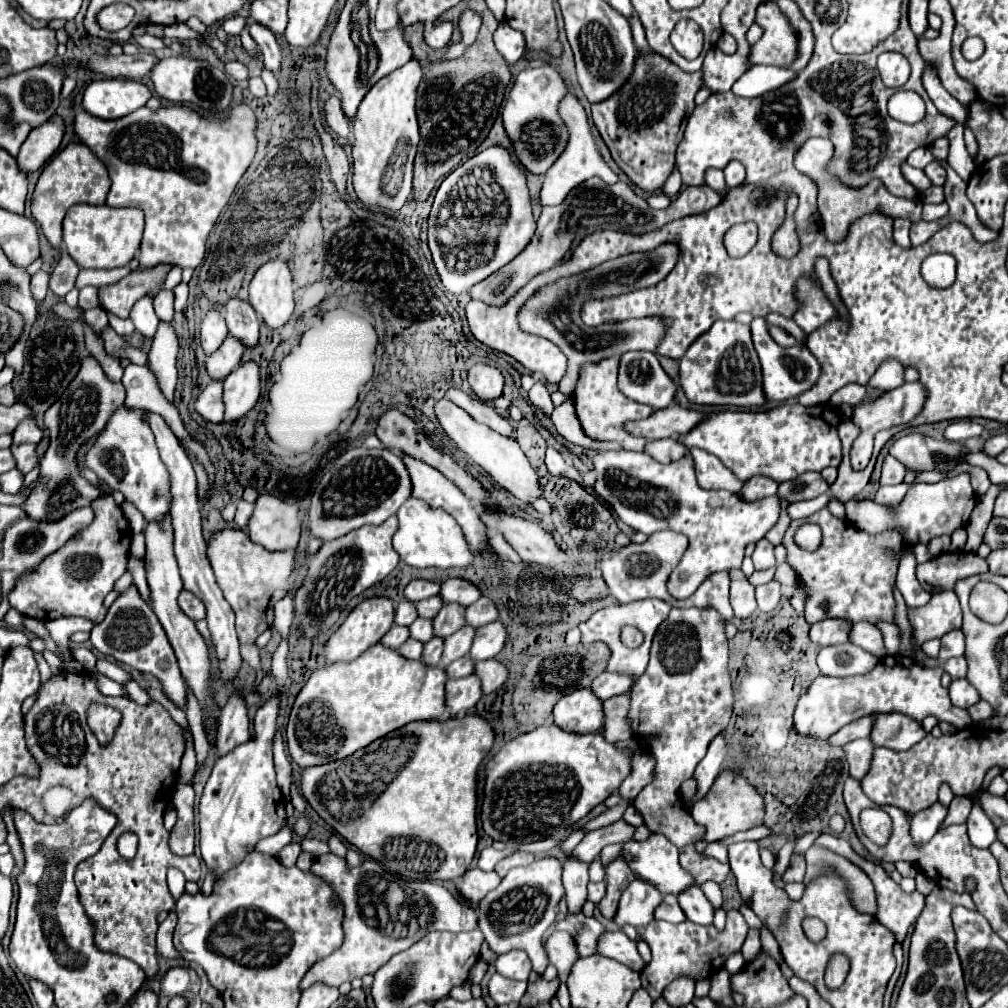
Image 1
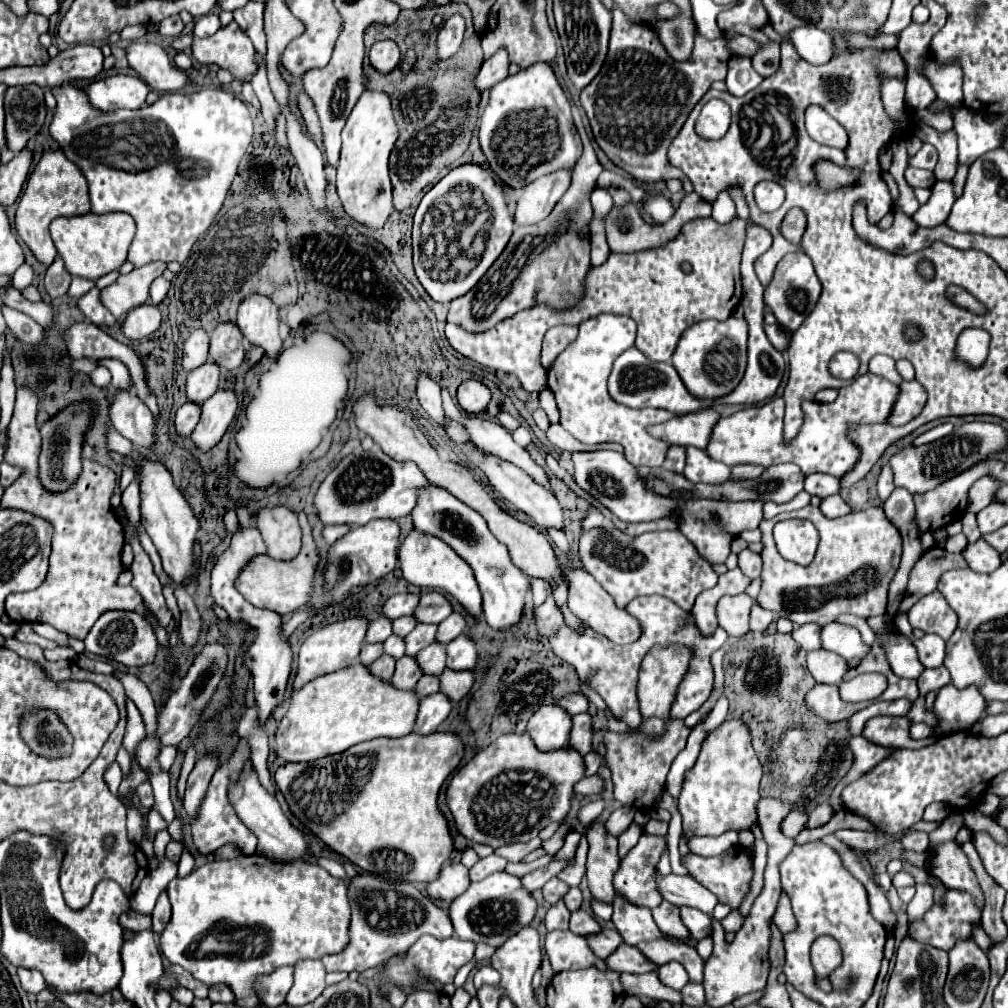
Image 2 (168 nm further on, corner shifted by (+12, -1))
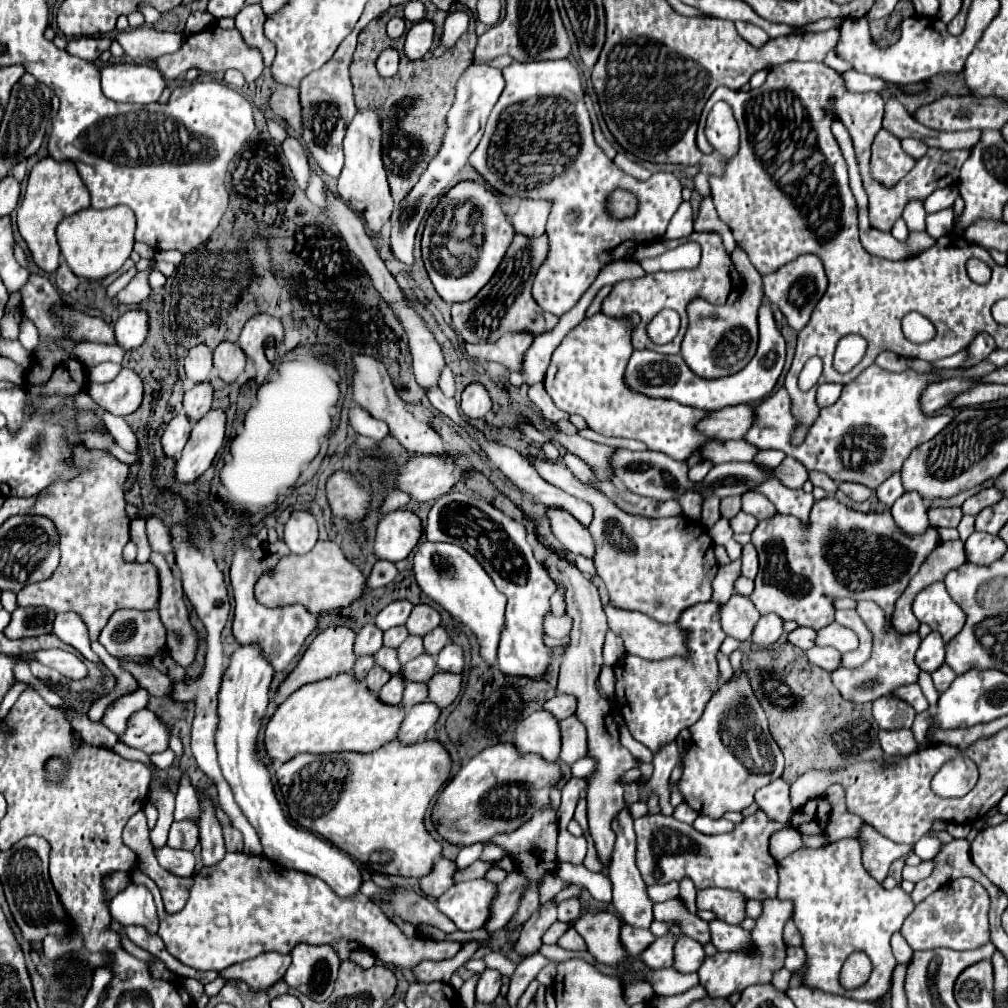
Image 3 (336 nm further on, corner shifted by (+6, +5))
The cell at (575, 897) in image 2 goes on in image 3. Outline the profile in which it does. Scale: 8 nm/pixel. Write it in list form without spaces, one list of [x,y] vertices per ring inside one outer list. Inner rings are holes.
[[[572,897],[558,905],[558,919],[560,921],[574,921],[580,917],[580,899]]]

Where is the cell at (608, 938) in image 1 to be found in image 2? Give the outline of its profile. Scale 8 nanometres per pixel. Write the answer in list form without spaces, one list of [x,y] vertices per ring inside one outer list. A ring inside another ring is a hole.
[[[620,945],[620,949],[616,949],[616,953],[612,953],[612,957],[608,957],[606,961],[608,967],[618,973],[646,973],[658,967],[656,963],[648,961],[638,947],[630,945]]]

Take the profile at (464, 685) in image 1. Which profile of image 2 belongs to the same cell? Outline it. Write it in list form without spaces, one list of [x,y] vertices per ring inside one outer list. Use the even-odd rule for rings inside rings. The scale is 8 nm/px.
[[[434,693],[432,697],[420,699],[414,733],[418,733],[418,735],[434,733],[436,727],[448,717],[450,709],[452,709],[452,703],[446,697],[442,697],[442,693]]]

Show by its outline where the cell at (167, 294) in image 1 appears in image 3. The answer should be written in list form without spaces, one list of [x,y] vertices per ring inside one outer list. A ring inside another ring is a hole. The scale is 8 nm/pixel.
[[[130,309],[114,325],[116,331],[116,341],[124,349],[134,349],[140,347],[146,341],[148,335],[148,313],[144,309]]]

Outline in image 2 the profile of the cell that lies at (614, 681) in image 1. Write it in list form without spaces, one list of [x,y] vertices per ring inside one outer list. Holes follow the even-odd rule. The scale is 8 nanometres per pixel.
[[[570,693],[570,695],[562,697],[556,705],[562,707],[568,715],[578,715],[578,713],[586,713],[588,699],[582,693]]]

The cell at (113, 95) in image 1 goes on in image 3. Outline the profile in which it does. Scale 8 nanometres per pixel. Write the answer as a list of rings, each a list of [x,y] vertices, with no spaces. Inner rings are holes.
[[[118,63],[102,69],[102,91],[114,101],[152,103],[158,101],[164,87],[162,73],[150,65]]]

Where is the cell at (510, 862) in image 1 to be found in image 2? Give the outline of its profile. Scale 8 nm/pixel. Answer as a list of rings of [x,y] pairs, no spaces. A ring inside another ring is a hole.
[[[490,855],[490,857],[484,857],[480,859],[472,869],[470,869],[470,881],[482,881],[484,877],[496,873],[496,871],[504,871],[506,867],[506,859],[500,857],[500,855]]]

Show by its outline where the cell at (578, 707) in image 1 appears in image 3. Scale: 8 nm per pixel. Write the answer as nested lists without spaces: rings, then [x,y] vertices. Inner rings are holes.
[[[540,709],[516,727],[514,745],[520,753],[538,753],[546,761],[556,761],[562,743],[560,739],[562,737],[558,731],[558,719]]]

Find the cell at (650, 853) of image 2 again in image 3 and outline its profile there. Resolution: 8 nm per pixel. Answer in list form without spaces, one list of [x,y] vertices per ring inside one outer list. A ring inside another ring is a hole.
[[[758,811],[752,817],[746,817],[732,833],[726,835],[702,835],[698,833],[692,825],[680,823],[674,817],[664,817],[664,815],[646,815],[634,821],[634,831],[638,837],[638,847],[636,847],[636,865],[642,873],[642,879],[646,885],[656,885],[656,883],[670,883],[670,881],[680,881],[682,877],[690,877],[696,885],[696,889],[706,889],[706,887],[722,887],[730,891],[738,891],[746,895],[746,899],[758,899],[764,901],[768,897],[776,897],[778,889],[778,873],[776,873],[776,861],[768,851],[768,839],[774,831],[782,829],[782,825],[770,821],[764,811]]]

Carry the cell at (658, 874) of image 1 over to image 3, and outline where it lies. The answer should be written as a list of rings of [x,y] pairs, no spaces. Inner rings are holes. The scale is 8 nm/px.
[[[702,889],[696,893],[698,911],[712,909],[718,919],[732,925],[738,925],[744,919],[744,903],[744,895],[728,889]]]

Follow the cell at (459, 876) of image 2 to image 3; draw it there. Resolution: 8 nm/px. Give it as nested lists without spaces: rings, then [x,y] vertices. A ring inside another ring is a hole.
[[[438,857],[432,873],[420,879],[420,887],[424,895],[438,899],[442,893],[446,893],[454,885],[454,871],[458,871],[458,865],[454,861],[446,857]]]

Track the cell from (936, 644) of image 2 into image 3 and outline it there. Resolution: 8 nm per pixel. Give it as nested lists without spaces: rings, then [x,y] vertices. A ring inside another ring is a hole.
[[[932,631],[928,637],[922,639],[922,643],[916,651],[916,663],[920,669],[932,673],[944,663],[944,657],[946,657],[944,655],[944,641],[936,631]]]

